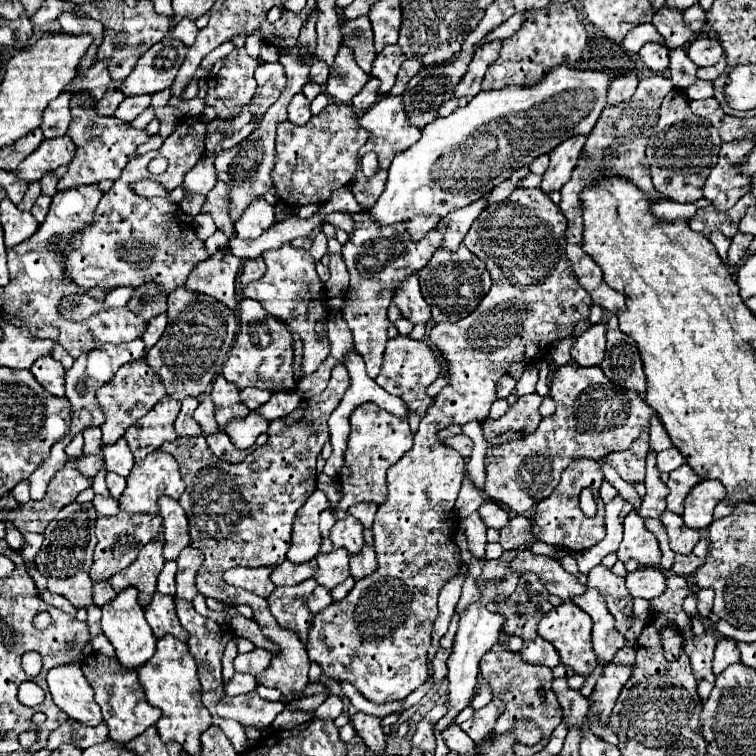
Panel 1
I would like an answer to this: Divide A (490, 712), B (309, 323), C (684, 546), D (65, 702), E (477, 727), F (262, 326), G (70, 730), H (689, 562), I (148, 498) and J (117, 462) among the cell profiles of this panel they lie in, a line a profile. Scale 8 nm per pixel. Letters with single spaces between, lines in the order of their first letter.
A E
B
C
D
F
G
H
I
J

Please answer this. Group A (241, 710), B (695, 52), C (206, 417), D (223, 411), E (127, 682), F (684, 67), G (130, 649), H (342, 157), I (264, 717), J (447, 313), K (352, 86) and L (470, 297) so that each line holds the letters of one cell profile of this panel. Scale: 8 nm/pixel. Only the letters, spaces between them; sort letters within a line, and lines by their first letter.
A I
B
C
D
E
F
G
H
J L
K

